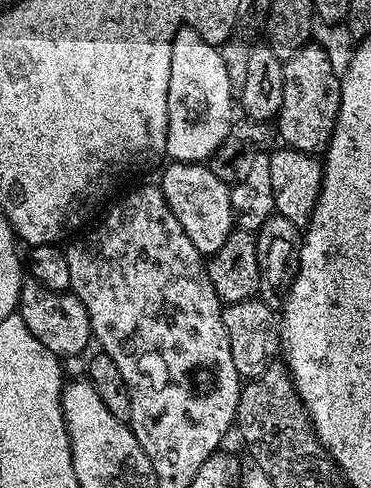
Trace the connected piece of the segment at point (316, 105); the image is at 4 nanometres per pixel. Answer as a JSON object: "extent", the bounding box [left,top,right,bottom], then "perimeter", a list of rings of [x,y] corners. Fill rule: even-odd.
{"extent":[274,44,341,156],"perimeter":[[[315,44],[304,46],[293,58],[284,62],[282,104],[274,119],[274,130],[287,149],[313,156],[323,155],[327,151],[340,111],[340,79],[341,75],[334,72],[334,64],[330,64],[330,56],[326,56],[324,49]]]}

